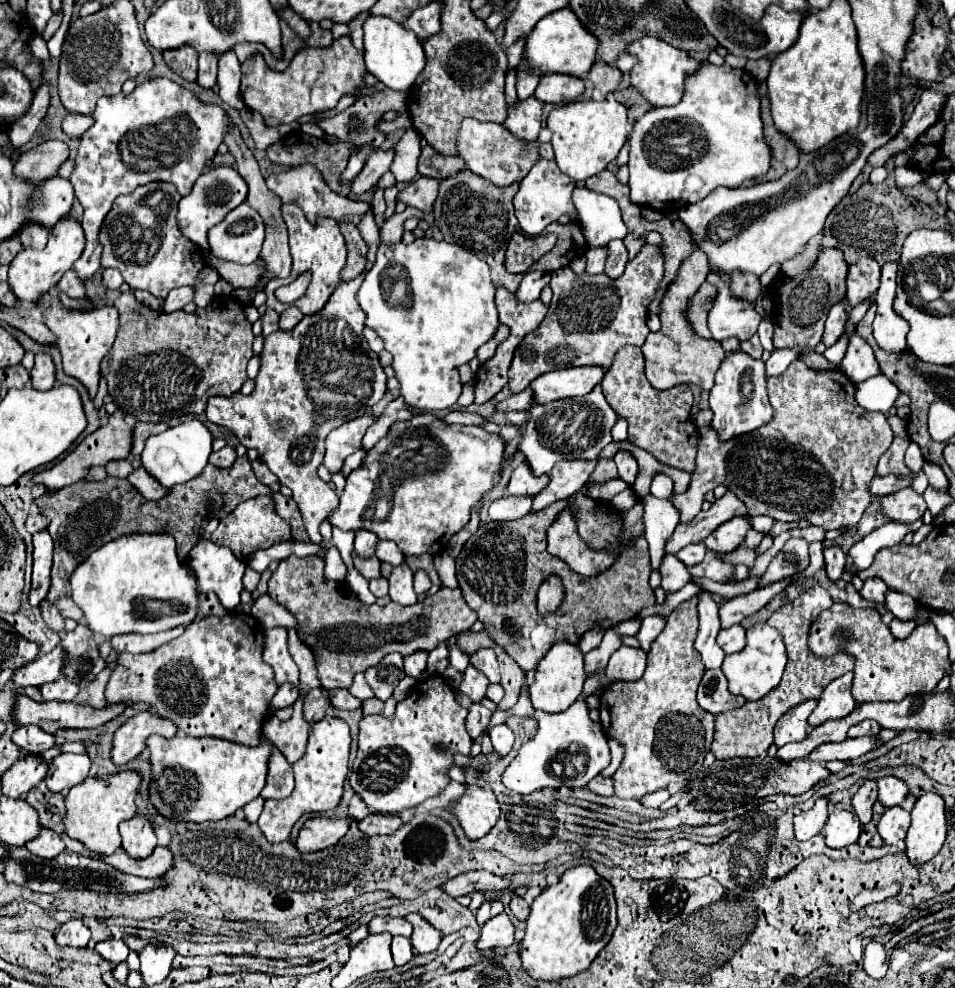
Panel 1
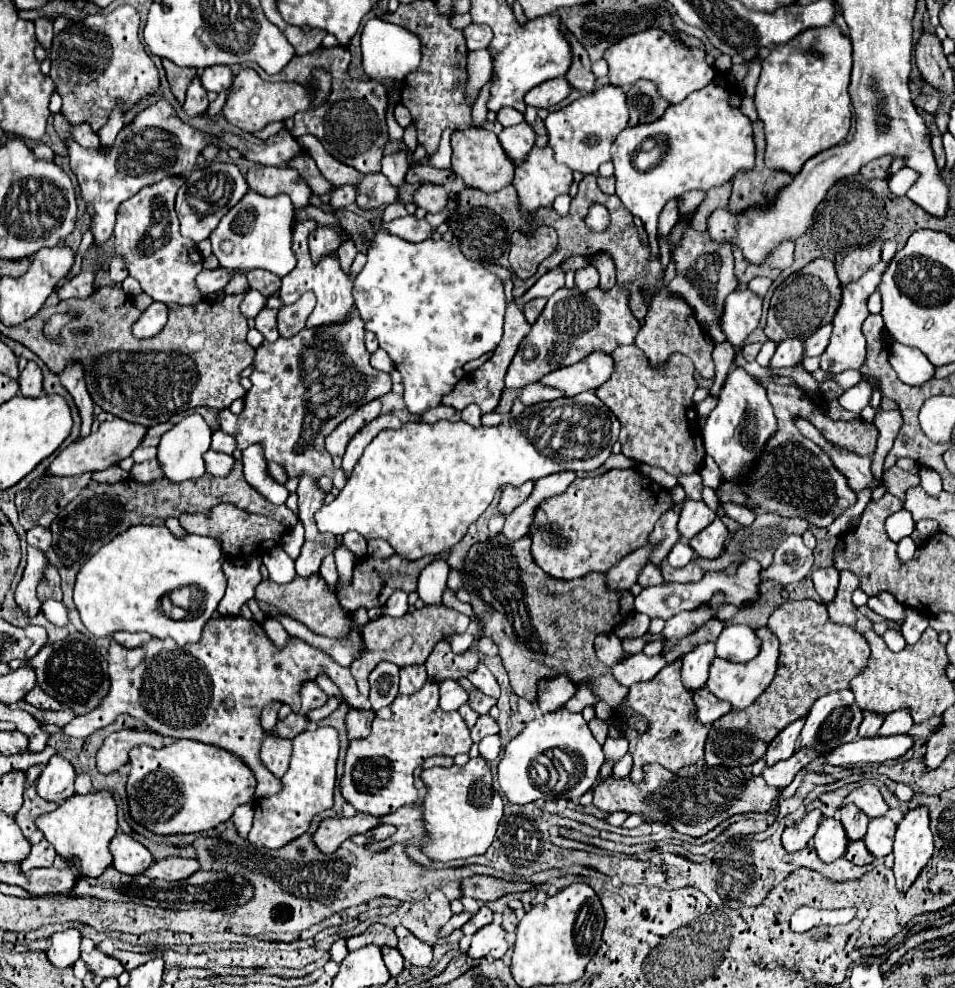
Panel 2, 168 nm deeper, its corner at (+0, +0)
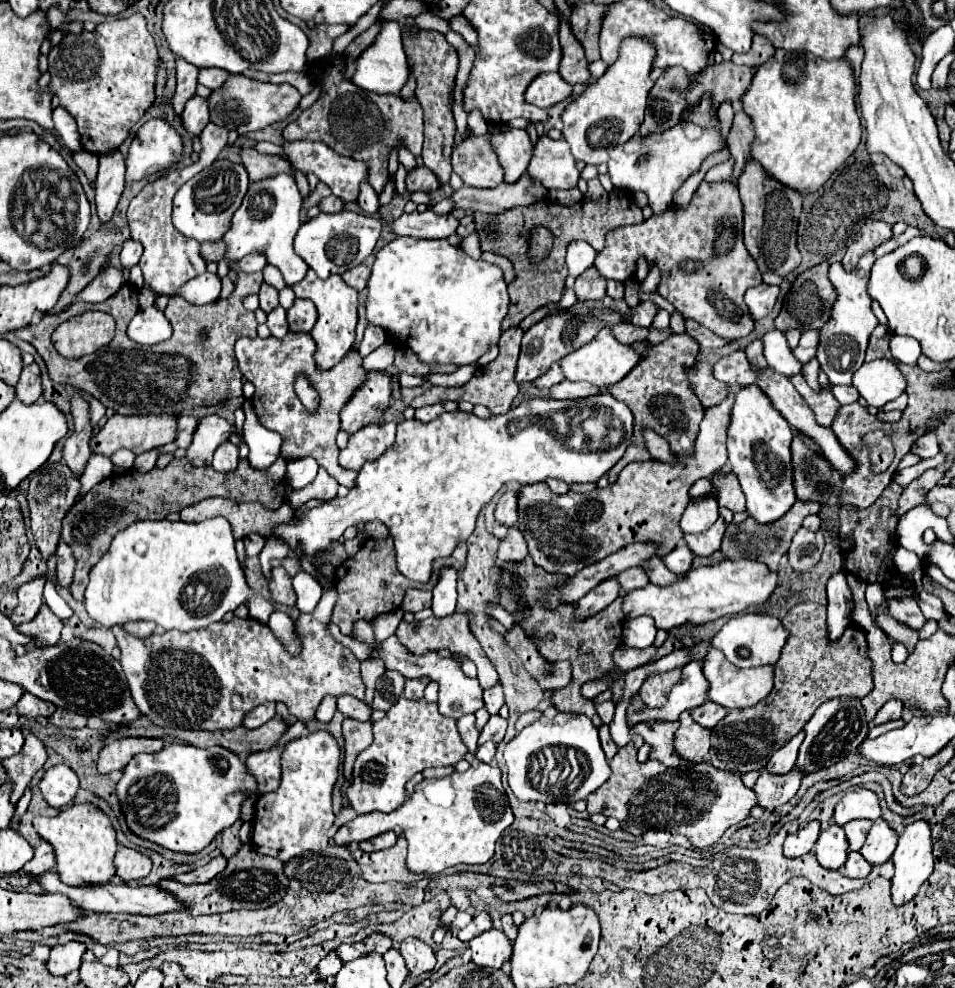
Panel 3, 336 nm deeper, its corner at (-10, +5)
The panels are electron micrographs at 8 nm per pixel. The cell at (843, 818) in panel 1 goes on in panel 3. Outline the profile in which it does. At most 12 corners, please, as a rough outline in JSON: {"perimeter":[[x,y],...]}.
{"perimeter":[[831,824],[813,854],[827,870],[839,870],[847,858],[847,836]]}

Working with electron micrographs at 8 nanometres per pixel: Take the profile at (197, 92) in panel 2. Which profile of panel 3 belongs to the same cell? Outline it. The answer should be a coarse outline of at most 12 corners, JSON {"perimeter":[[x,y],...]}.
{"perimeter":[[193,96],[183,114],[183,128],[199,136],[209,124],[205,98]]}

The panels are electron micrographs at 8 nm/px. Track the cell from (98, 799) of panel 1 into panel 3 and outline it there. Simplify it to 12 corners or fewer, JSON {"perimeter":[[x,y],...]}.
{"perimeter":[[93,804],[33,818],[67,886],[115,876],[115,830]]}

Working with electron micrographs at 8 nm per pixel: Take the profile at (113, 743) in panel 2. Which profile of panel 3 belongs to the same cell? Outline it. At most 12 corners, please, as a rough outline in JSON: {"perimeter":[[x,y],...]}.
{"perimeter":[[159,738],[107,740],[97,770],[123,770],[139,752],[159,752]]}

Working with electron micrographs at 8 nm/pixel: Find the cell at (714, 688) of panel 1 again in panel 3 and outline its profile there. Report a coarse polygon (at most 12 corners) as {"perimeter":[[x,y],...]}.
{"perimeter":[[705,702],[691,712],[703,728],[713,728],[725,718],[727,708]]}

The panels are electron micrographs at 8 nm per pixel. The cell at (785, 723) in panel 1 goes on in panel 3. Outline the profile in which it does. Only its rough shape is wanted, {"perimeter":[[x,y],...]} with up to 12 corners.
{"perimeter":[[803,732],[793,736],[767,762],[771,774],[787,774],[803,742]]}

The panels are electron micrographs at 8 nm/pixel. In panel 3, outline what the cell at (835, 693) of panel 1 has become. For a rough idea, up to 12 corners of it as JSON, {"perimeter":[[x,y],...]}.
{"perimeter":[[861,700],[823,702],[805,724],[795,766],[837,764],[867,738]]}

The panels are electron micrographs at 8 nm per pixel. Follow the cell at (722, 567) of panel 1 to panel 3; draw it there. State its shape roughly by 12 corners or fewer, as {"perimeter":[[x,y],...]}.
{"perimeter":[[647,558],[643,562],[649,582],[667,586],[681,576],[669,572],[663,560]]}

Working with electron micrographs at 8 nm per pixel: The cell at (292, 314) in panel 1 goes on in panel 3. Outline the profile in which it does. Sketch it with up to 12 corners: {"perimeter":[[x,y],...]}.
{"perimeter":[[295,300],[287,310],[291,332],[309,332],[317,322],[315,304]]}

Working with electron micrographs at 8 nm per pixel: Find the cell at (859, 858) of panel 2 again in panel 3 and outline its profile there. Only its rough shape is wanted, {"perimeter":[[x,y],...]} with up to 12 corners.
{"perimeter":[[849,852],[843,866],[847,878],[865,878],[871,864],[859,852]]}

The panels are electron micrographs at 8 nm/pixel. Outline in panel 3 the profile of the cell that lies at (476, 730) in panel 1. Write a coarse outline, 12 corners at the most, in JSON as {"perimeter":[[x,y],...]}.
{"perimeter":[[491,716],[479,734],[479,746],[499,744],[507,730],[507,720]]}

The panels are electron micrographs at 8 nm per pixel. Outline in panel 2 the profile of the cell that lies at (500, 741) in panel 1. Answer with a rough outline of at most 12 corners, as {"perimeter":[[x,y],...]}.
{"perimeter":[[487,735],[479,743],[479,753],[487,761],[501,755],[499,735]]}

